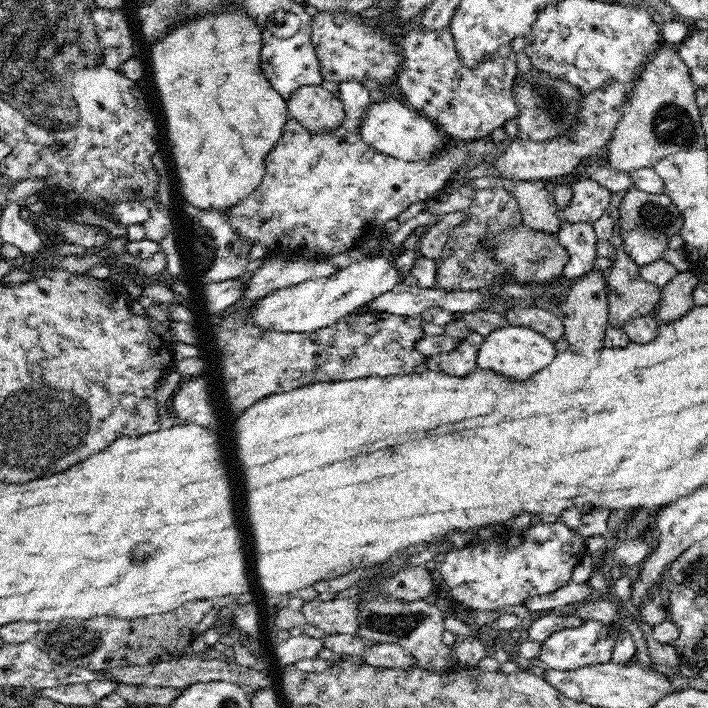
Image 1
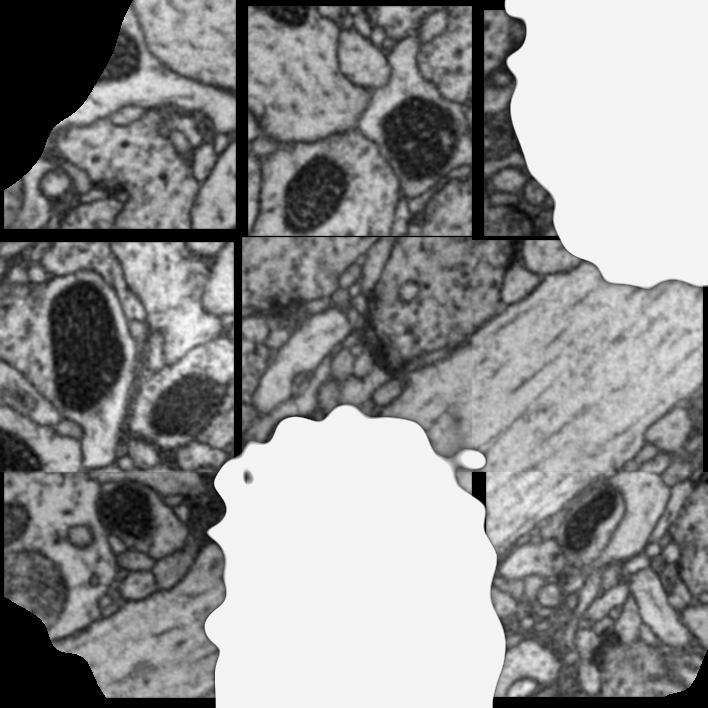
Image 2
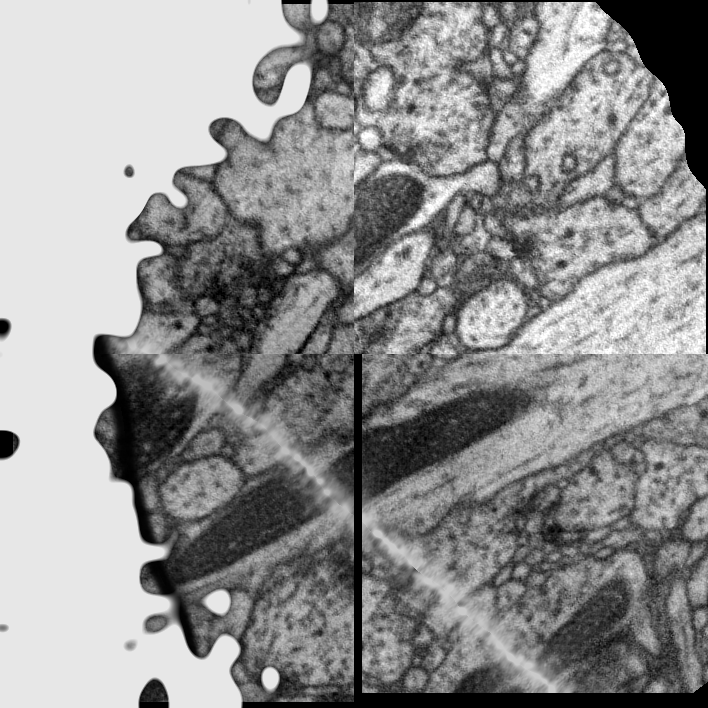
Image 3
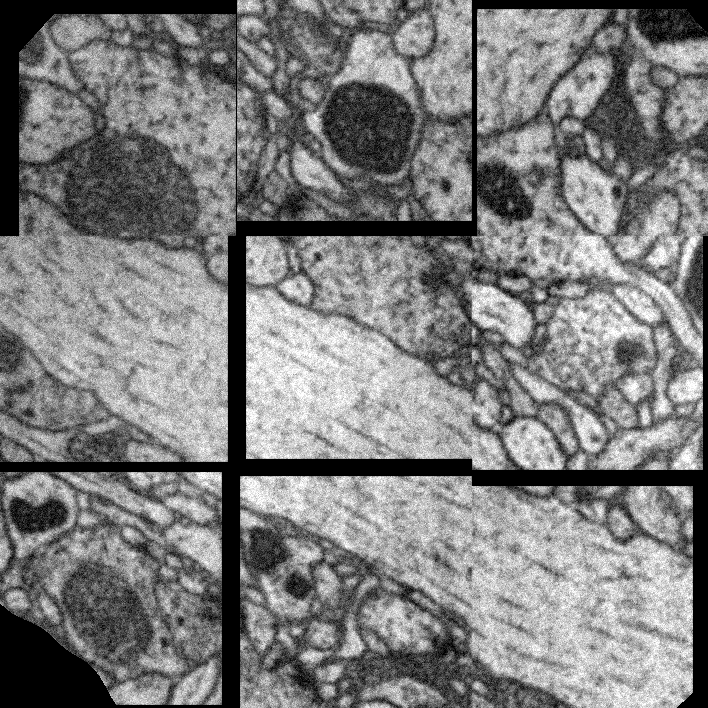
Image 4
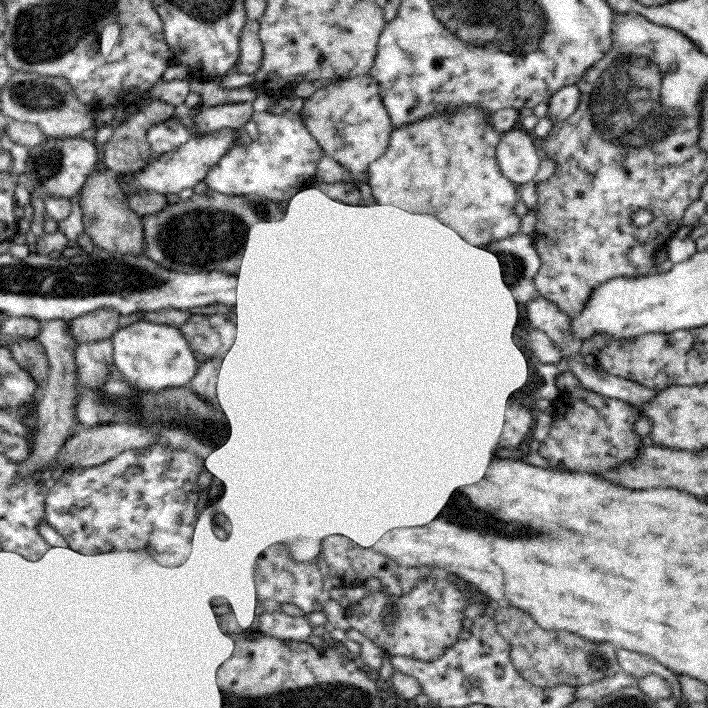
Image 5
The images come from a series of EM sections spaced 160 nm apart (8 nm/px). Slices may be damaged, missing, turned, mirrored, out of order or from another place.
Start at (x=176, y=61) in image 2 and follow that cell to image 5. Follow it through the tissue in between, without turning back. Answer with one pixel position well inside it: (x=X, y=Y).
(x=440, y=195)

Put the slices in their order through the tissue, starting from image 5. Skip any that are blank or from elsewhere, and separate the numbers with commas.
5, 3, 1, 4, 2

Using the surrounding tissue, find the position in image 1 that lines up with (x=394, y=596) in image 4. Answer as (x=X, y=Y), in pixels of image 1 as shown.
(x=501, y=554)

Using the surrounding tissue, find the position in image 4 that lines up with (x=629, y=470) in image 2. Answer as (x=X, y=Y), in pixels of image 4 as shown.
(x=201, y=503)

